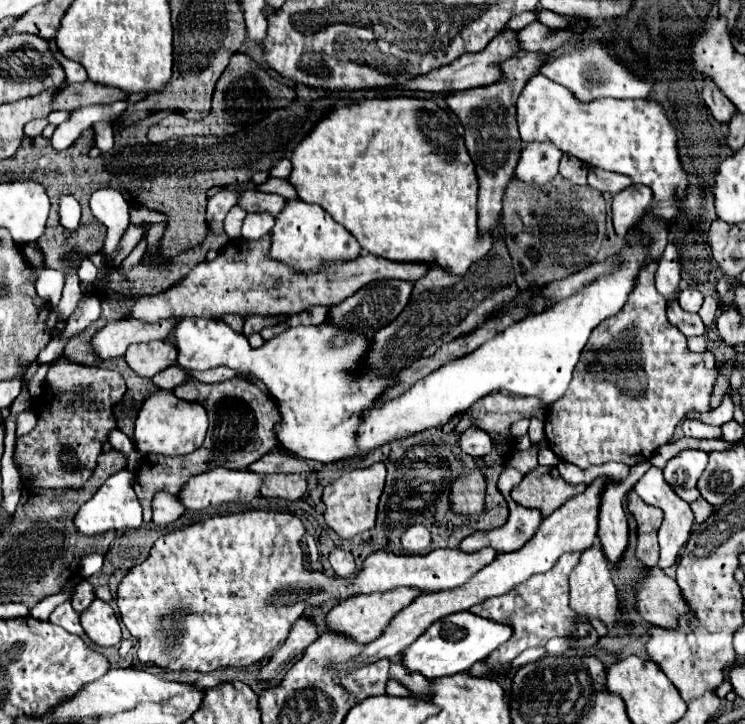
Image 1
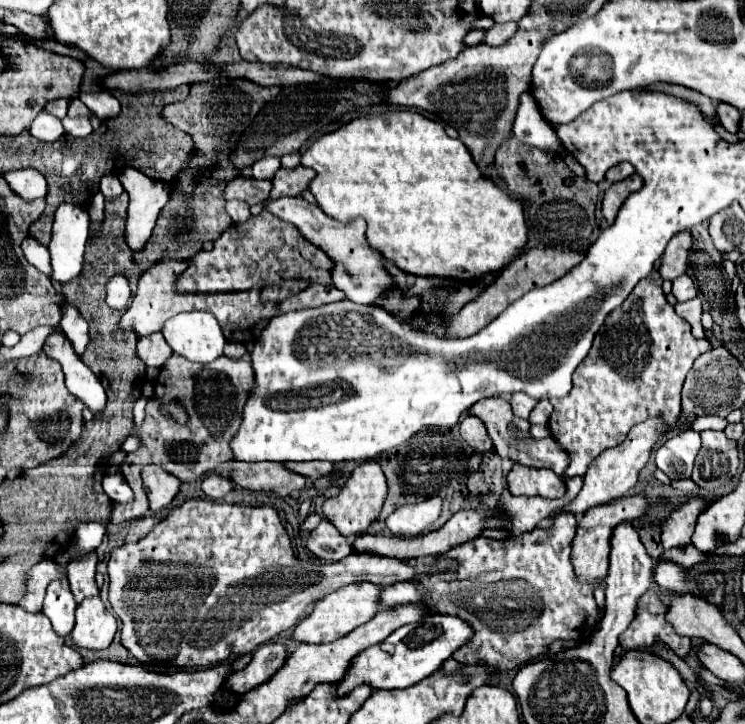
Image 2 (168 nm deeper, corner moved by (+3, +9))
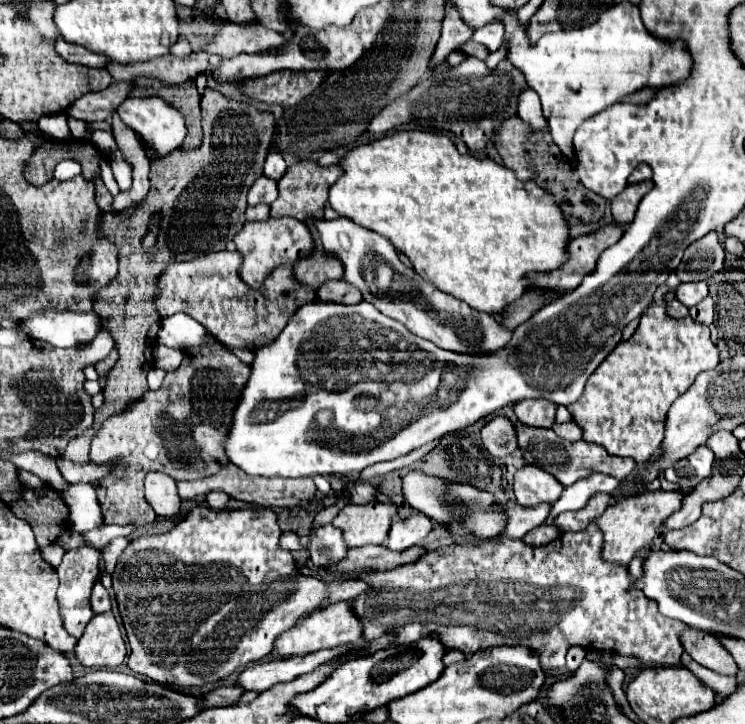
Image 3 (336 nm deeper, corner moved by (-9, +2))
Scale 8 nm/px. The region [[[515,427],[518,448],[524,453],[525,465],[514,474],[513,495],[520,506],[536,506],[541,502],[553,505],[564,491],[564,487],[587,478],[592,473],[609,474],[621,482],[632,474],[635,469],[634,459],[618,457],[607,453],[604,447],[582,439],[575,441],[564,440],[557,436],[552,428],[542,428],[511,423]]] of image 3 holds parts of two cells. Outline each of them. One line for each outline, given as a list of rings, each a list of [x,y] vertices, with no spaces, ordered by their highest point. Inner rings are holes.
[[[517,421],[511,424],[515,427],[518,448],[524,453],[525,465],[537,466],[545,470],[548,474],[555,476],[560,485],[564,485],[564,487],[571,486],[574,482],[587,478],[592,473],[609,474],[621,482],[635,469],[634,459],[610,455],[604,450],[604,447],[597,444],[583,442],[582,439],[578,442],[564,440],[558,437],[552,428],[525,426]]]
[[[524,465],[514,474],[514,499],[520,506],[536,506],[541,502],[553,505],[564,491],[552,474],[537,466]]]

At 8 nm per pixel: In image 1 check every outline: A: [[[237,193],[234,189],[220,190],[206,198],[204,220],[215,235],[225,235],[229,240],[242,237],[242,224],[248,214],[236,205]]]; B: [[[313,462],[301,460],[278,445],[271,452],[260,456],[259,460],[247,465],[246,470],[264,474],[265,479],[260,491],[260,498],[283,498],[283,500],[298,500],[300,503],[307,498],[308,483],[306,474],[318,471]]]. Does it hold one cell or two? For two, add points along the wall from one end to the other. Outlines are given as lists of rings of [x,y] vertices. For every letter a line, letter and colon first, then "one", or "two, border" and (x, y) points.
A: two, border (236, 205), (224, 216), (224, 232)
B: two, border (305, 474), (301, 472), (280, 472), (278, 474), (265, 475)

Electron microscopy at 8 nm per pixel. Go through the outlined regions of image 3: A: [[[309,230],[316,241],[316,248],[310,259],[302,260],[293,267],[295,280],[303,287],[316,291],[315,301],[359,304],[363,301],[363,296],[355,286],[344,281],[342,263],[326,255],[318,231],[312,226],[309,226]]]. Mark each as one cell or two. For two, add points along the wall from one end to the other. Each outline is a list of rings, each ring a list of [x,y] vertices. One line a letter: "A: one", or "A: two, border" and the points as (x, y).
A: two, border (342, 279), (337, 278), (326, 281), (317, 291)

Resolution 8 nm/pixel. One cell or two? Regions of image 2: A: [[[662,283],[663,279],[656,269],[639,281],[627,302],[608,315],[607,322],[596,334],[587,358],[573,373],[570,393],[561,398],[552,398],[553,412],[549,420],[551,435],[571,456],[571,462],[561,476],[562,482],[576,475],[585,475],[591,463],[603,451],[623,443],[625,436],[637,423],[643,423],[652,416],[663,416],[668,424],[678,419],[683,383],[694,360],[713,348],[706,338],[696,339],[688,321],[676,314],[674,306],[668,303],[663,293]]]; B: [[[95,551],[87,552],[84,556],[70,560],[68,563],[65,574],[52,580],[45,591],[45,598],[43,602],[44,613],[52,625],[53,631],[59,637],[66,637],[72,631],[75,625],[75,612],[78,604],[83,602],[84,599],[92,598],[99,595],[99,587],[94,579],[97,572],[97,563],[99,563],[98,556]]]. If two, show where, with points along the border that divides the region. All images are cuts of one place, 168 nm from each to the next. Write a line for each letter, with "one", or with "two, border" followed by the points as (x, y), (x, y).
A: one
B: two, border (65, 574), (74, 599), (78, 603)

